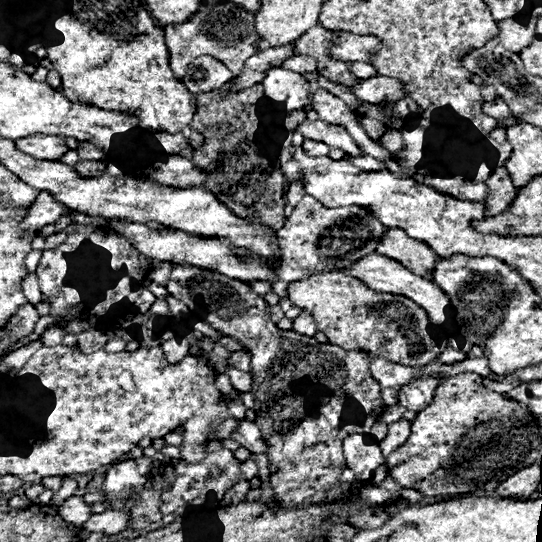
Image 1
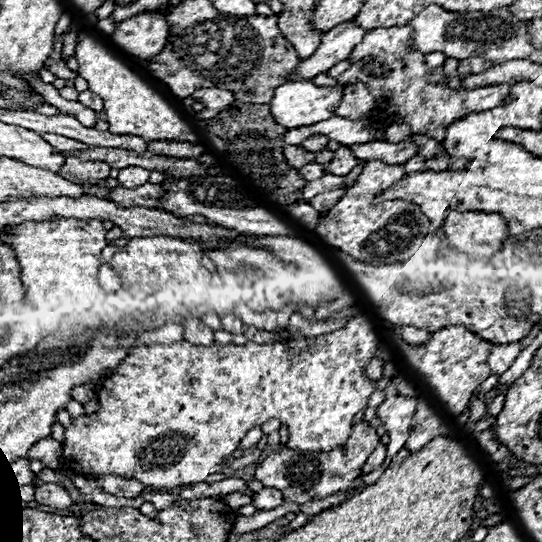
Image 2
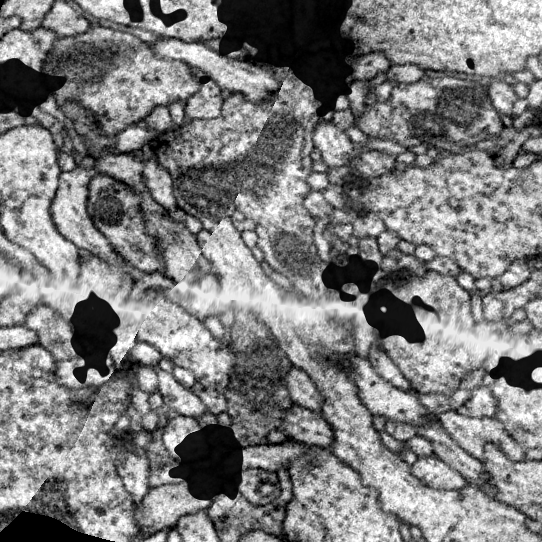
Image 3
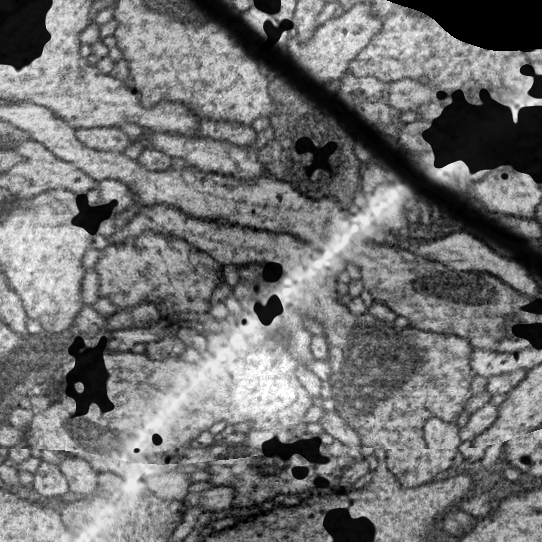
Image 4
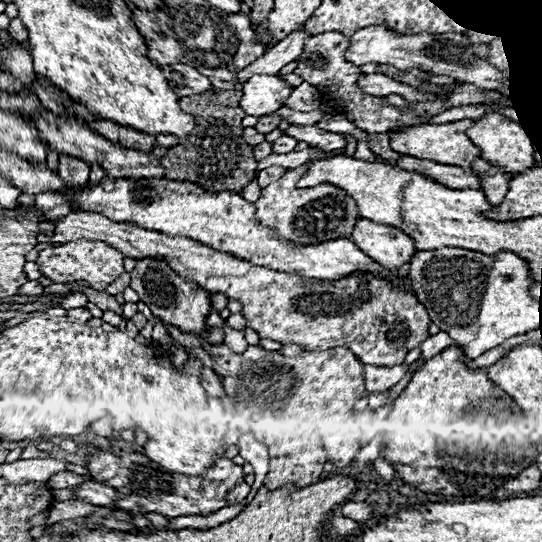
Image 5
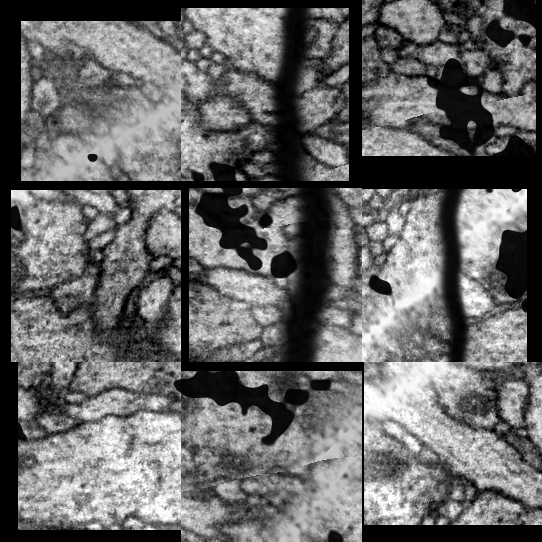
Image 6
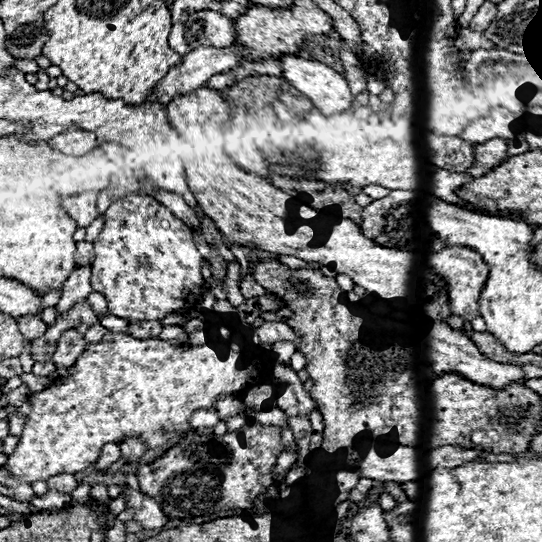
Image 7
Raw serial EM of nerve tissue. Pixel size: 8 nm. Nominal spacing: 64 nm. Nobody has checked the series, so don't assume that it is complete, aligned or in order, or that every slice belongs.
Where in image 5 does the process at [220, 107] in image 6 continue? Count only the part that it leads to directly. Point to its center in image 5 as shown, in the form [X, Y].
[19, 137]

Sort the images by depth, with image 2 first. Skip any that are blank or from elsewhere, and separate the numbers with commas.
2, 5, 4, 1, 3, 7, 6

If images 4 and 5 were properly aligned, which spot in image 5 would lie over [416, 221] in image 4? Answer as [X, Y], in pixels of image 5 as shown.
[296, 235]

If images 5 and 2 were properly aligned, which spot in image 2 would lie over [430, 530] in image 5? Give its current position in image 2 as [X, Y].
[528, 501]

